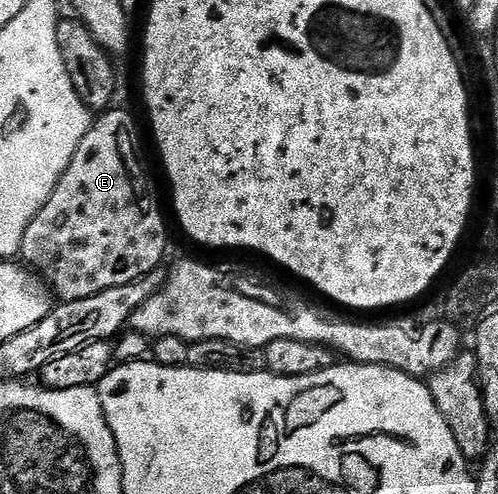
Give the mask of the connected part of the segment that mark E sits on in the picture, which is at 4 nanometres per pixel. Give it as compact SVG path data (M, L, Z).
M108 108L94 118L69 167L65 167L57 187L53 187L53 195L49 195L45 207L41 207L33 223L29 223L19 248L22 260L47 282L60 302L89 299L89 295L97 295L97 291L133 283L133 279L156 272L167 253L167 225L139 162L139 133L135 130L135 121L125 110L115 108Z

